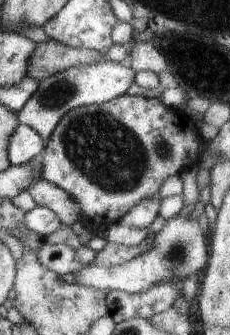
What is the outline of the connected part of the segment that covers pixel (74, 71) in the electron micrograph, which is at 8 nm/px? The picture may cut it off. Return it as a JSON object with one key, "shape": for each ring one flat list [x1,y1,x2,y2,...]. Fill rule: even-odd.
{"shape":[[106,58,86,66,72,66,62,72,48,76,38,83,34,94,26,100,24,106,16,113,17,122,29,126,46,142,50,132,69,110,82,105,102,104,115,96,124,95,133,83,135,72,130,67,124,67,120,62,110,62]]}

